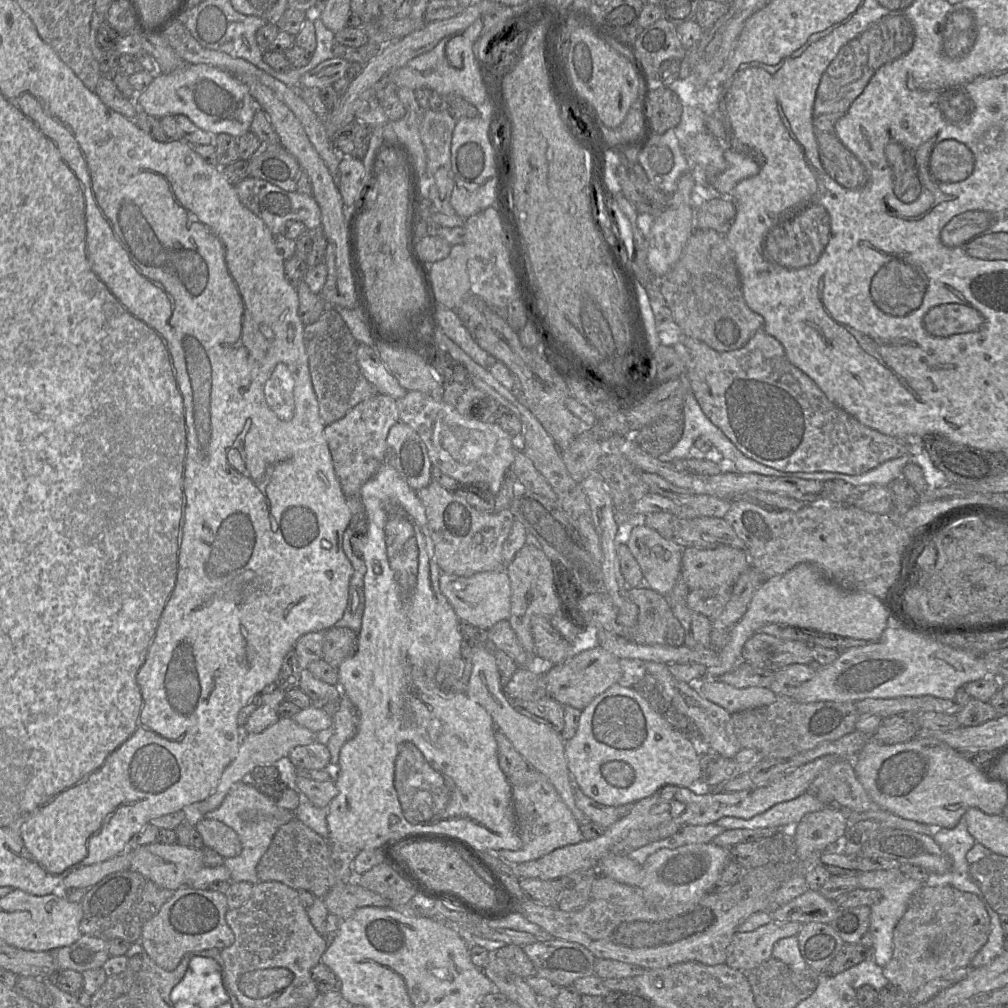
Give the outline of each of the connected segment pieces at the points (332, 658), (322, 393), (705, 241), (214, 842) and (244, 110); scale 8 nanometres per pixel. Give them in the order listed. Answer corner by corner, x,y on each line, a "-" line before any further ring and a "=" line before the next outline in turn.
332,627
323,632
322,658
332,667
338,668
357,649
358,634
349,628
=
327,306
316,322
305,325
304,342
319,415
325,426
341,419
354,406
378,393
362,374
357,361
358,342
335,308
=
695,229
686,242
679,260
659,280
660,291
682,333
719,352
743,347
757,331
764,327
764,318
752,311
745,302
734,254
725,236
712,229
=
202,817
195,823
195,828
204,846
215,850
223,858
236,857
241,853
242,845
237,833
224,823
=
190,64
182,70
169,74
156,74
147,89
136,94
135,103
141,111
156,118
183,114
198,128
208,133
213,135
229,134
235,138
250,131
253,117
259,109
258,103
252,97
247,85
228,71
208,64

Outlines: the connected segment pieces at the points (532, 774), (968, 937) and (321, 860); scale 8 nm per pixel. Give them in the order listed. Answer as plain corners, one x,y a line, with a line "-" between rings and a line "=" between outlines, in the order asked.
532,767
526,772
517,772
510,778
512,786
512,800
514,811
517,818
517,831
522,840
522,847
518,850
488,850
491,855
499,857
506,863
522,863
536,860
553,850
571,844
577,844
582,841
583,835
580,830
580,824
574,817
571,810
561,799
553,784
540,772
=
924,883
912,896
906,912
894,929
893,956
883,967
883,974
890,984
912,995
928,982
954,970
970,966
973,958
987,943
990,931
989,914
975,894
962,892
950,885
930,887
=
297,817
282,825
256,866
260,881
277,881
297,891
305,890
323,898
336,885
328,840
302,823

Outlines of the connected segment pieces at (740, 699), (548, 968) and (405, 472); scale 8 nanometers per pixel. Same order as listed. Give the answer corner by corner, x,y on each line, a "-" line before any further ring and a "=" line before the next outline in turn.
703,679
698,691
709,701
724,708
730,714
767,706
776,701
776,695
769,688
735,688
719,679
=
552,938
522,948
533,963
535,975
560,987
571,986
578,978
595,974
596,957
579,943
=
398,421
390,428
386,443
385,463
392,465
413,490
418,491
432,481
432,463
424,442
414,429
402,421

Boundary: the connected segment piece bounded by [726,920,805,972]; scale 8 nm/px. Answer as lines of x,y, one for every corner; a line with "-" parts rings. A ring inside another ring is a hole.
772,920
751,932
736,932
727,948
726,964
748,972
769,960
776,942
797,935
803,924

